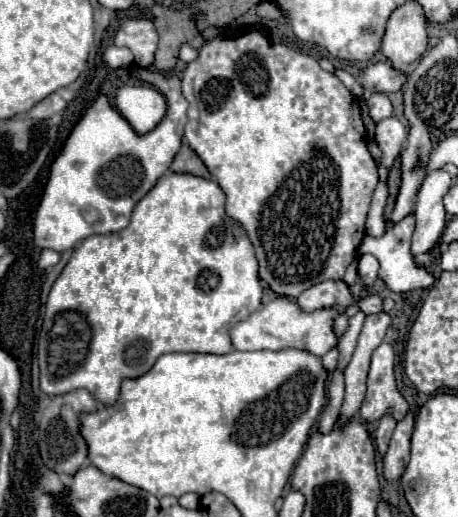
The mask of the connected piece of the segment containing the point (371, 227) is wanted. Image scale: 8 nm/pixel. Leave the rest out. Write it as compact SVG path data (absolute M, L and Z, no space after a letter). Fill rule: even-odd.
M380 182L380 186L374 192L372 206L370 206L370 212L366 218L366 234L370 234L370 236L382 236L386 232L386 220L384 220L386 198L388 198L388 188L384 182Z

